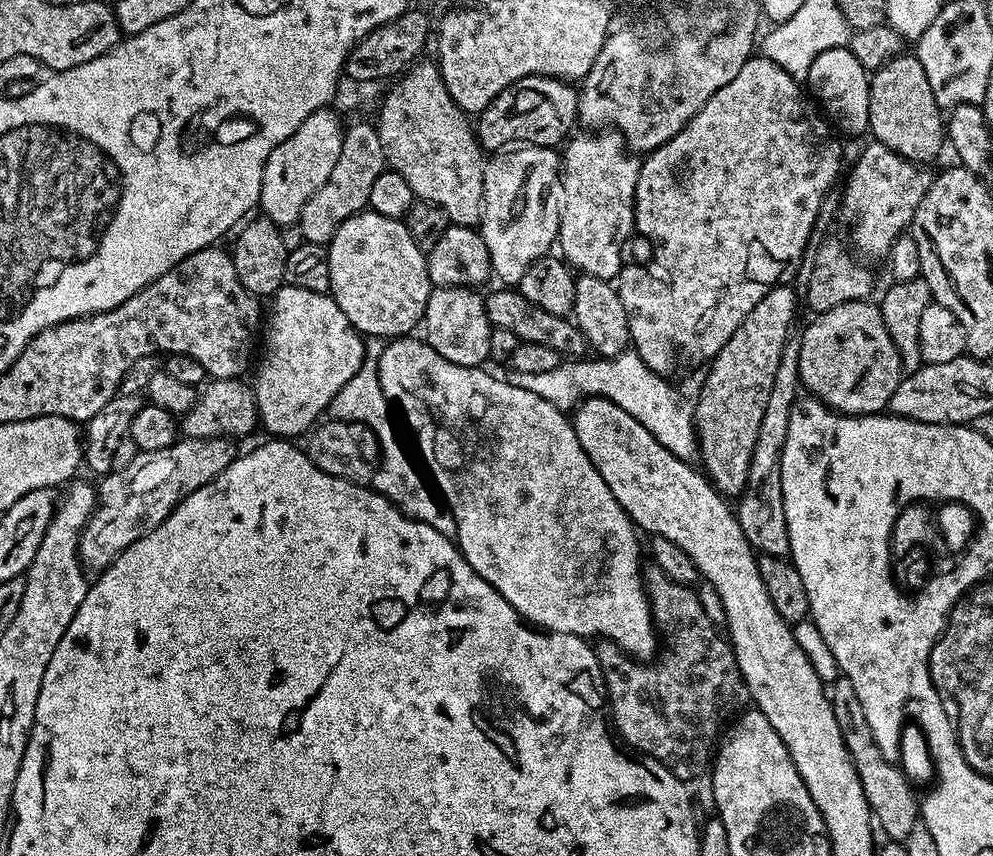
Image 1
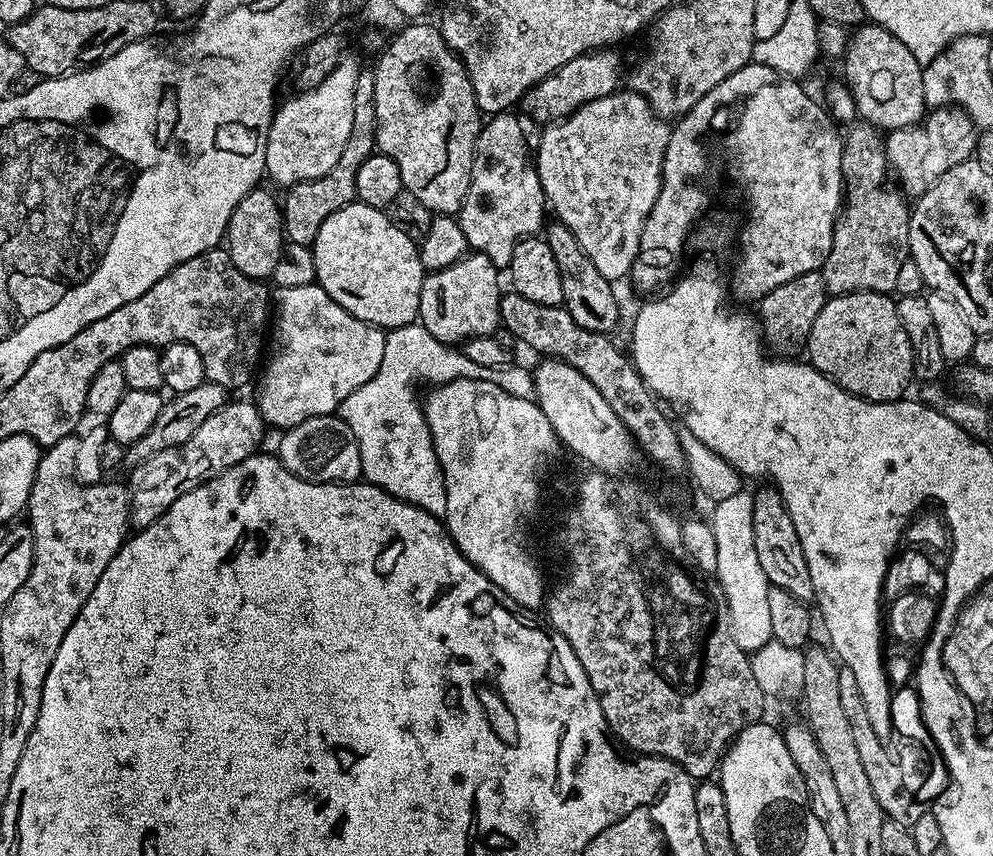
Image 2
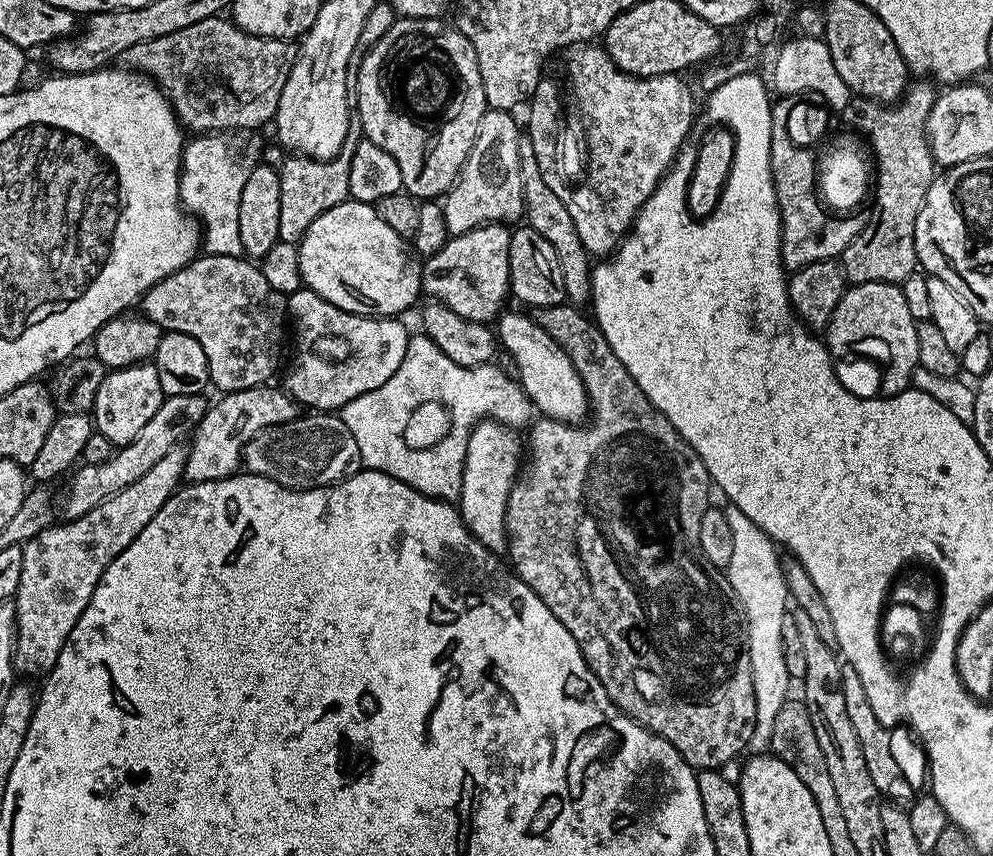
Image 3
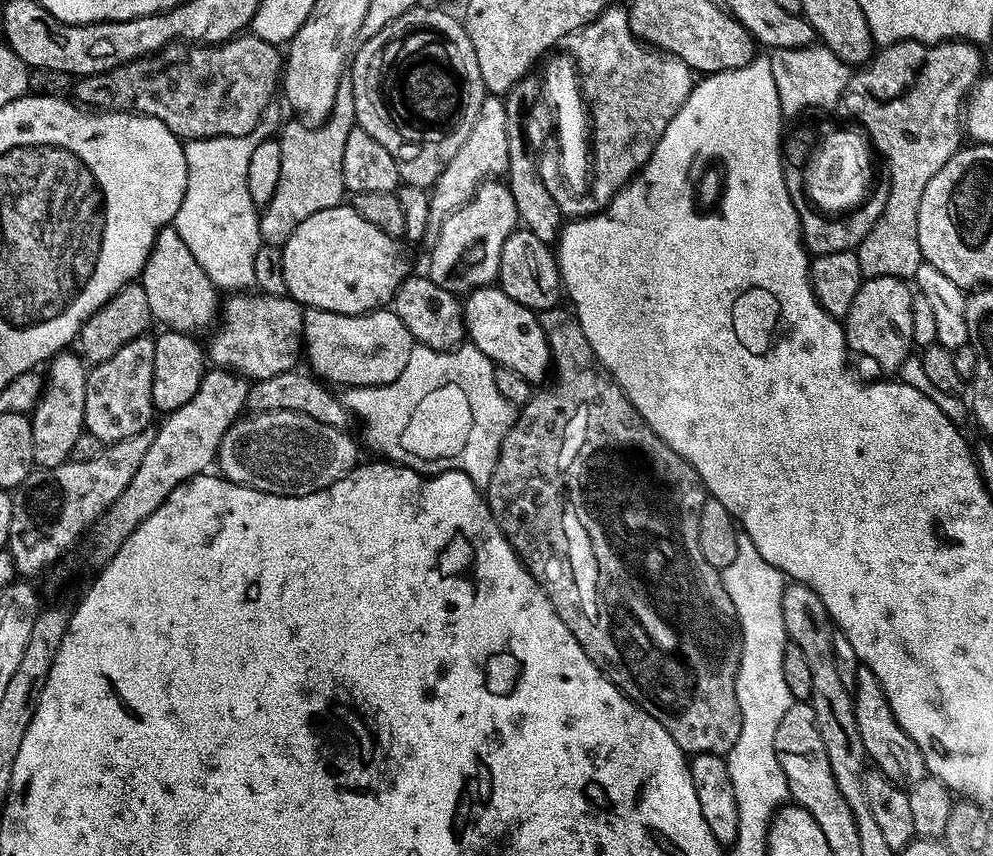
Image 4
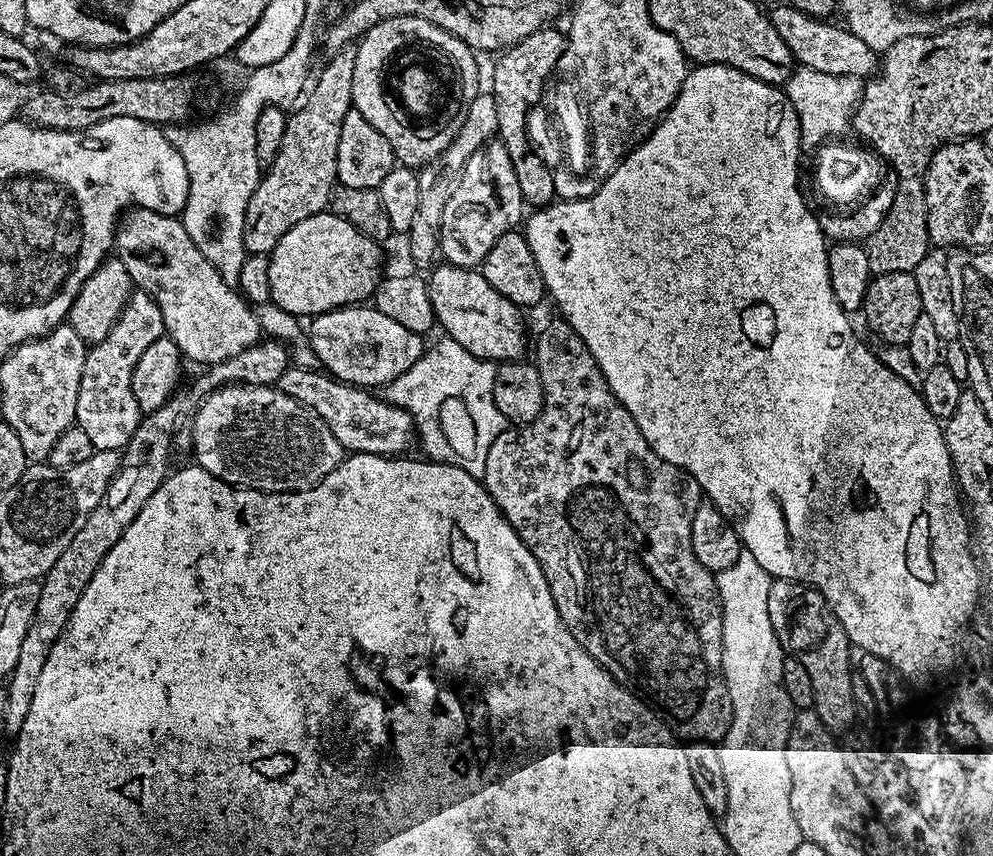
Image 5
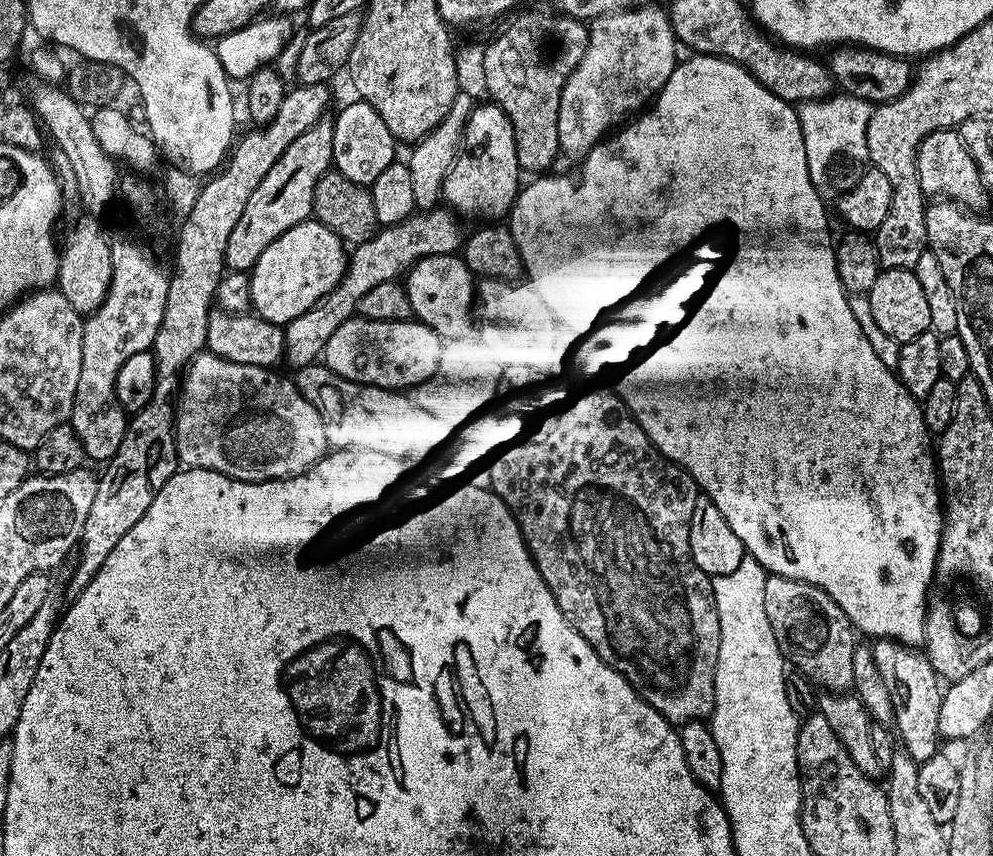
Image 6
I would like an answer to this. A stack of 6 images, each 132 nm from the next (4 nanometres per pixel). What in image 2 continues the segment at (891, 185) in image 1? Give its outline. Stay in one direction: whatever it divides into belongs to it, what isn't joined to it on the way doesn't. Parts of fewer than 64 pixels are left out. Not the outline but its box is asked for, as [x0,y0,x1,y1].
[884,107,977,198]

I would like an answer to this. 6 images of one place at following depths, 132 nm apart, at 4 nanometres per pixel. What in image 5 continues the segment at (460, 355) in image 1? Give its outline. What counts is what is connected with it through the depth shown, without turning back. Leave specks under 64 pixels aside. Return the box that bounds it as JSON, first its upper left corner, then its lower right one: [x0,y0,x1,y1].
[439,138,526,269]

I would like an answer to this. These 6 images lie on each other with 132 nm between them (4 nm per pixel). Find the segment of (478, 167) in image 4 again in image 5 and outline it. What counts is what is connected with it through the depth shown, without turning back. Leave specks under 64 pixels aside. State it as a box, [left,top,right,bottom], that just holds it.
[406,91,498,268]

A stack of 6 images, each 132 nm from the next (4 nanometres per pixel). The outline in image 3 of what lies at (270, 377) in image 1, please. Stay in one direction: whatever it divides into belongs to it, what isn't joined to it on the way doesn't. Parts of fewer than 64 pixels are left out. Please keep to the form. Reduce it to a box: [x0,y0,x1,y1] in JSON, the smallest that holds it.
[282,287,409,414]

